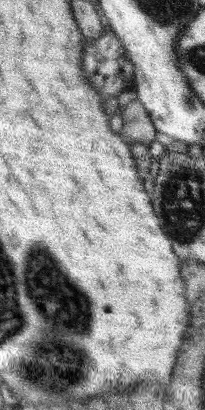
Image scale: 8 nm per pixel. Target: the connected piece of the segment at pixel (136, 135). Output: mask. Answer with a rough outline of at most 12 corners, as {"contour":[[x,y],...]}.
{"contour":[[137,99],[122,110],[125,143],[155,143],[157,131]]}

